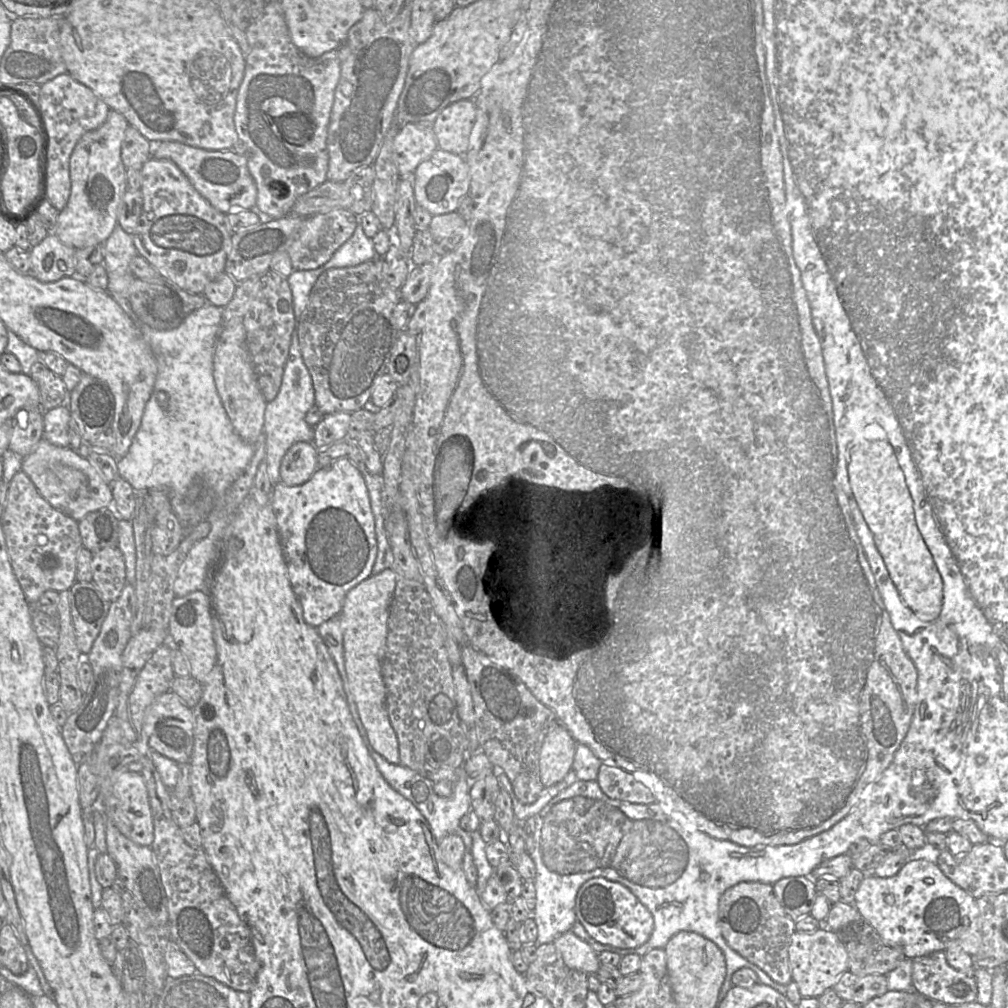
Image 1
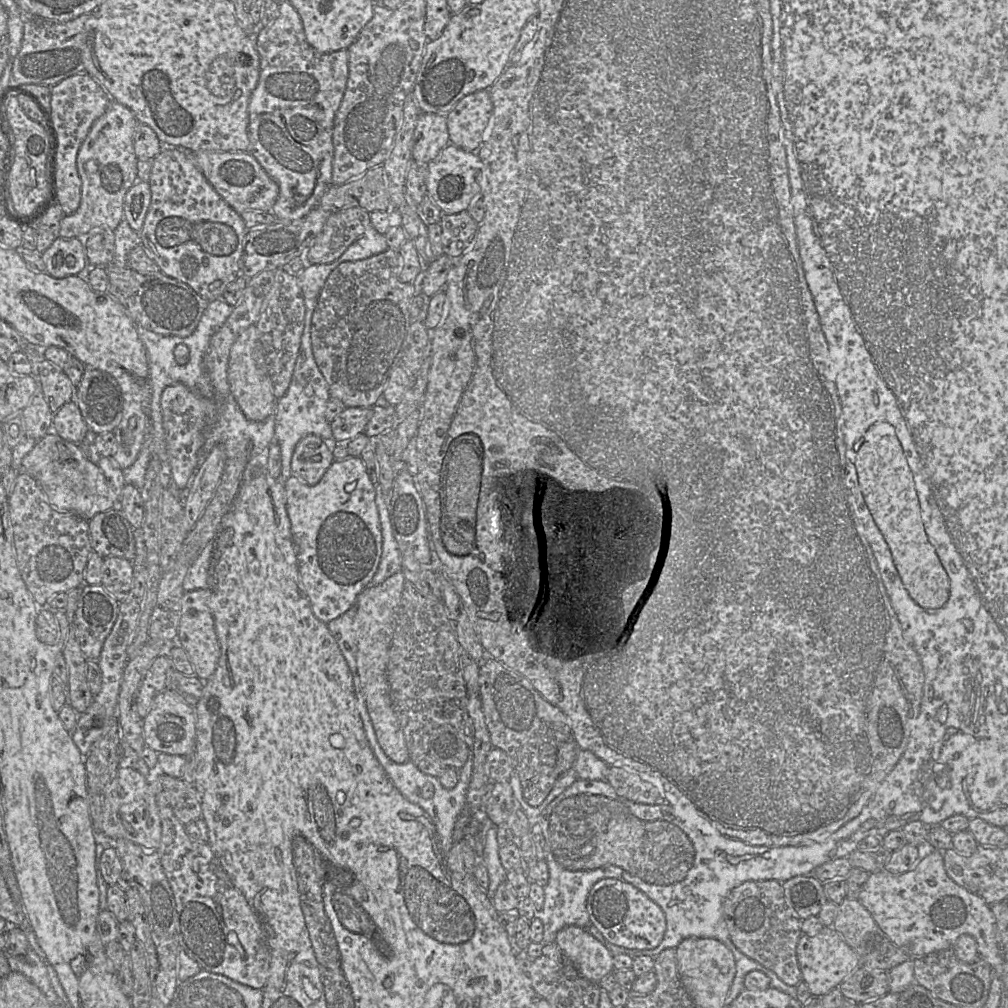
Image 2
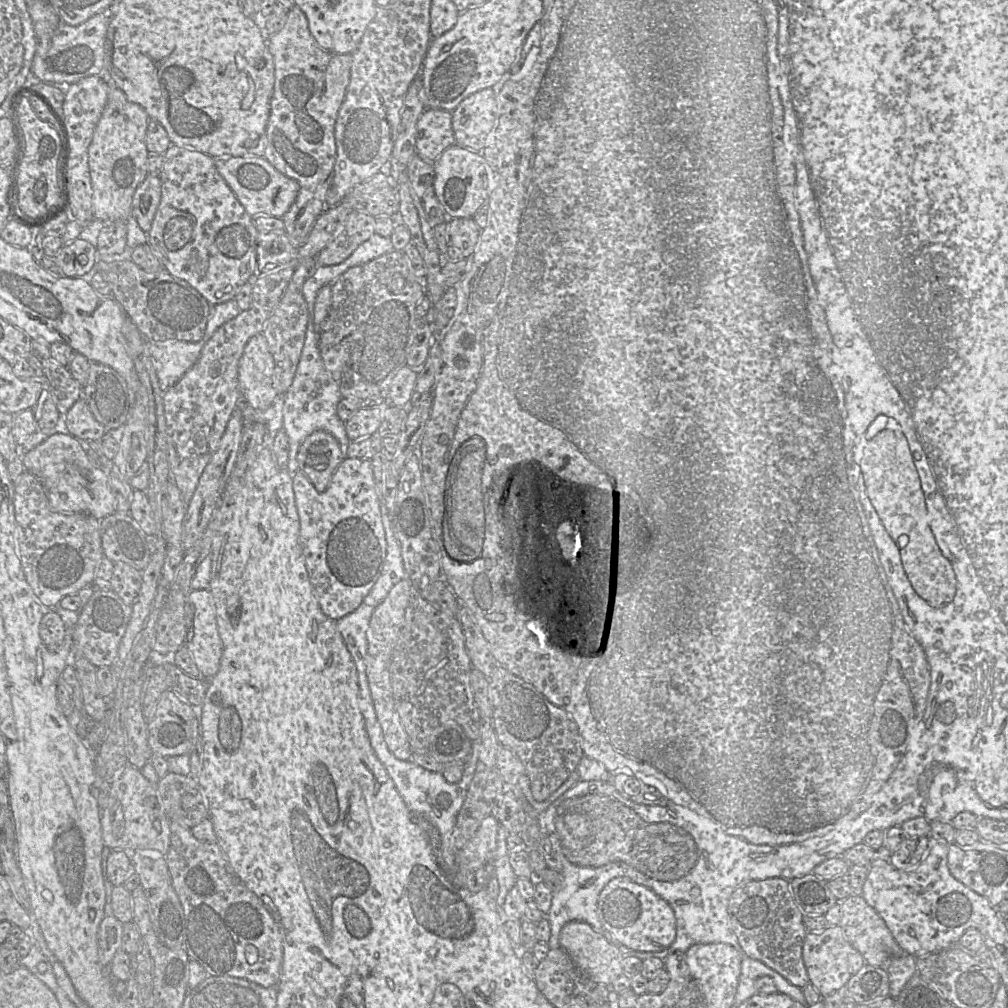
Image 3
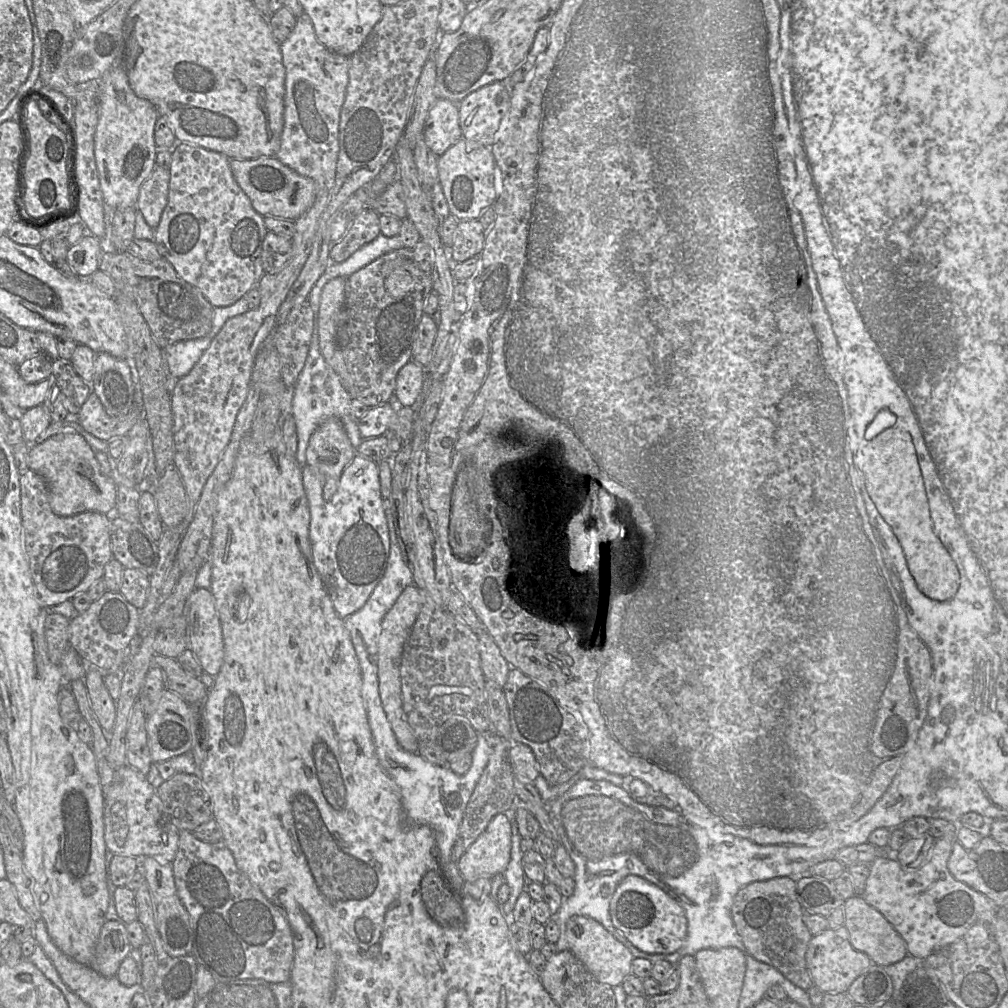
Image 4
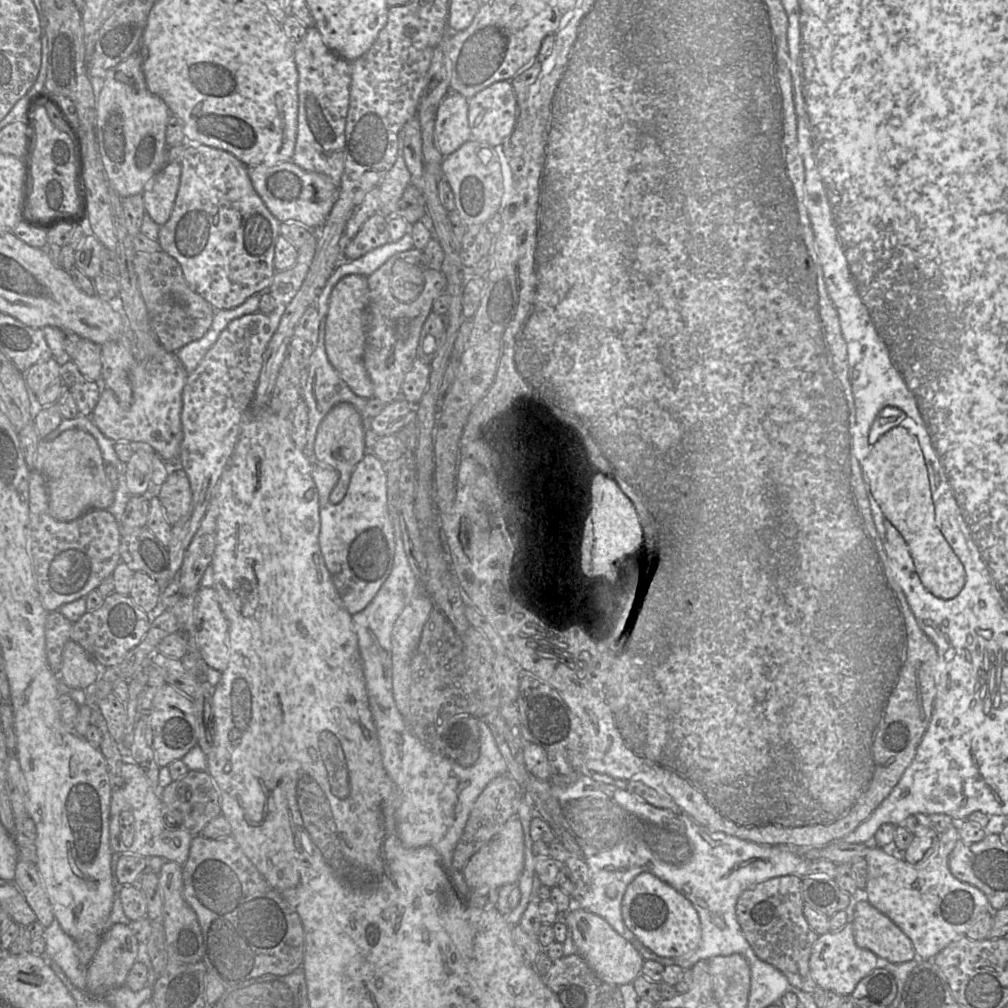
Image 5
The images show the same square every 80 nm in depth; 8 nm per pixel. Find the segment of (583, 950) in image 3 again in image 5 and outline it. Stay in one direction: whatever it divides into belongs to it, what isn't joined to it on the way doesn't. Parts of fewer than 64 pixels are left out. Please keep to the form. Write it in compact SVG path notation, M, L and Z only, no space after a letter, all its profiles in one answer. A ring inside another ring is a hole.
M573 907L563 914L562 919L570 930L570 935L580 955L604 982L621 986L632 983L641 975L645 959L637 949L626 939L620 936L602 917L584 910Z

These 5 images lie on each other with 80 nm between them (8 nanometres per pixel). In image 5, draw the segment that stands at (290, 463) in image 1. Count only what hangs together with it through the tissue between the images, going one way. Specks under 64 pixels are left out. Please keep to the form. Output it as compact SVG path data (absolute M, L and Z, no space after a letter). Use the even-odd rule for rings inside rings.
M341 402L335 405L319 425L313 447L316 460L330 465L340 473L340 479L330 493L329 500L337 504L345 497L351 475L356 465L368 452L364 442L365 429L363 419L357 409L350 403Z

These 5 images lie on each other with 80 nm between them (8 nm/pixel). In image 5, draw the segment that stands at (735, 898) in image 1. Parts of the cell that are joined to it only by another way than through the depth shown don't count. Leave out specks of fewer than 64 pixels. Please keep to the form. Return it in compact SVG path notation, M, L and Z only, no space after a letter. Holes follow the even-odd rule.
M795 874L774 877L754 885L740 895L736 905L736 915L744 936L755 954L779 969L792 986L812 994L818 985L811 975L809 960L812 947L819 935L810 927L804 916L801 886L802 878Z

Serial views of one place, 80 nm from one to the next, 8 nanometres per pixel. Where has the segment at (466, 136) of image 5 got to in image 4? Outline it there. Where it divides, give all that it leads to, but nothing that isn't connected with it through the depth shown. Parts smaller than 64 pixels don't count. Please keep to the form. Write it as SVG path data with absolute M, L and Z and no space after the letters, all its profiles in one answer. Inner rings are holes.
M437 99L429 111L423 131L426 145L434 154L441 156L462 138L458 104Z

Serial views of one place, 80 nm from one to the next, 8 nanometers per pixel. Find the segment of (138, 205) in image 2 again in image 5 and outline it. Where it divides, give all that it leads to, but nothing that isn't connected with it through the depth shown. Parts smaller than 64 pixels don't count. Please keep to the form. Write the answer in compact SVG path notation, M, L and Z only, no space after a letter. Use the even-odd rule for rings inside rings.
M168 162L155 174L141 193L146 213L160 226L171 216L180 185L180 176L180 163Z

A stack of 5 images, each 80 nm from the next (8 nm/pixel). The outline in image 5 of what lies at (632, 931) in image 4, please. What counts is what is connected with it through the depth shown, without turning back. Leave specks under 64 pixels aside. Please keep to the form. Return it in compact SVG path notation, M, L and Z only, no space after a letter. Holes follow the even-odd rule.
M651 873L639 874L628 885L621 912L625 925L636 939L661 957L680 957L695 952L700 946L701 922L692 902Z

